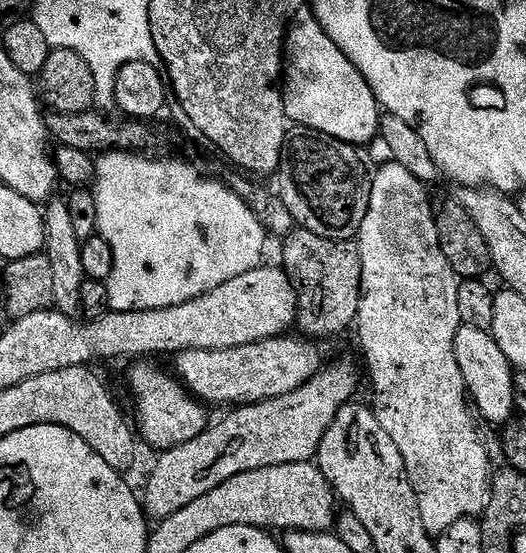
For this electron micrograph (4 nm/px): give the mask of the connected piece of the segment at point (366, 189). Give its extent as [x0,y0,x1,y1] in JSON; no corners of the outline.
[276,126,376,241]

